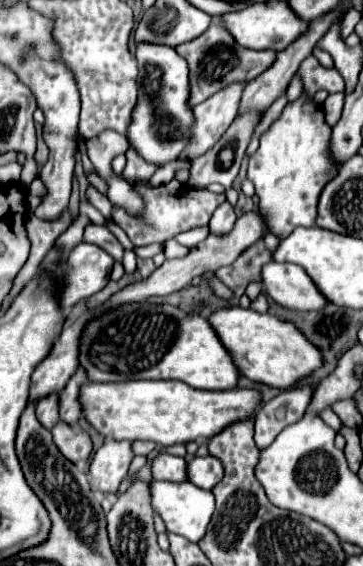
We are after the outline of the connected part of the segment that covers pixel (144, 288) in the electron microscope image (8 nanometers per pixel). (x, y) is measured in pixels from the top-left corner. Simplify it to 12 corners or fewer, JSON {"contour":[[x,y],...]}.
{"contour":[[247,211],[187,257],[165,259],[149,279],[115,293],[99,313],[187,287],[231,265],[263,239],[265,217]]}

